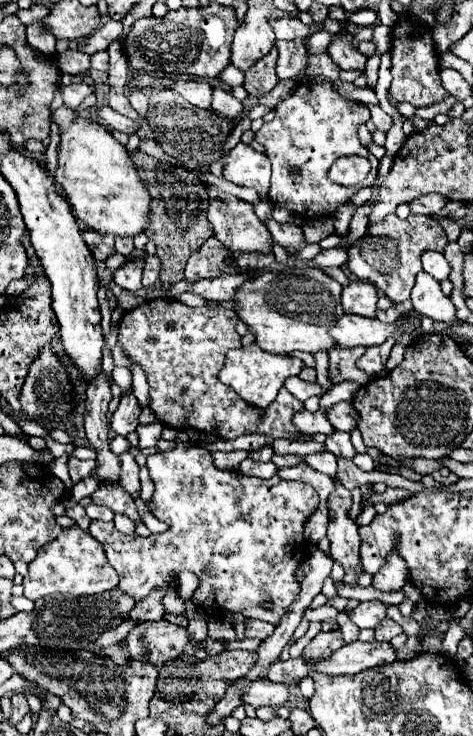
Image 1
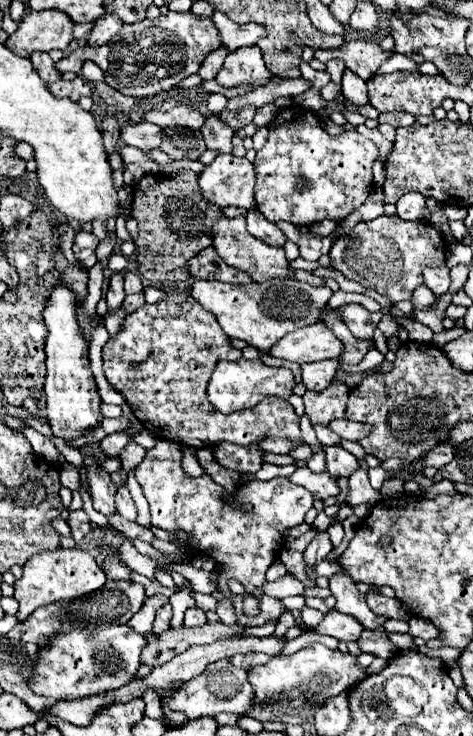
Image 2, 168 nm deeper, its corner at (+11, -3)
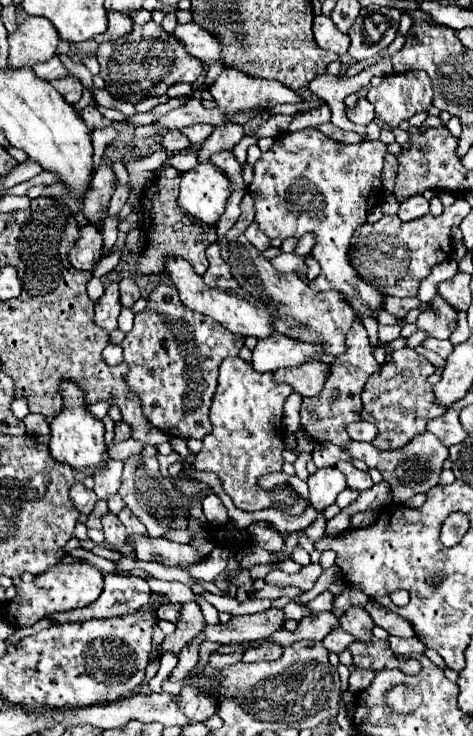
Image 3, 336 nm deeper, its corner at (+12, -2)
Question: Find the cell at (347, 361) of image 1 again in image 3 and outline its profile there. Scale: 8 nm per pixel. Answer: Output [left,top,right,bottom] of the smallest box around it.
[274,361,328,397]

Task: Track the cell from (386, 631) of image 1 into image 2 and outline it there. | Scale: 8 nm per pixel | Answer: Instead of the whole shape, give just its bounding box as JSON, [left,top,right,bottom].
[359,626,397,658]

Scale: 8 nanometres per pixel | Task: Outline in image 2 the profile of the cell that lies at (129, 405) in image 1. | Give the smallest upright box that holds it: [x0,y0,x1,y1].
[101,432,129,458]

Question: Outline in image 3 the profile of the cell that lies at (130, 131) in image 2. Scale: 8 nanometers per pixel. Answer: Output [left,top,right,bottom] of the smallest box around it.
[162,131,192,153]

